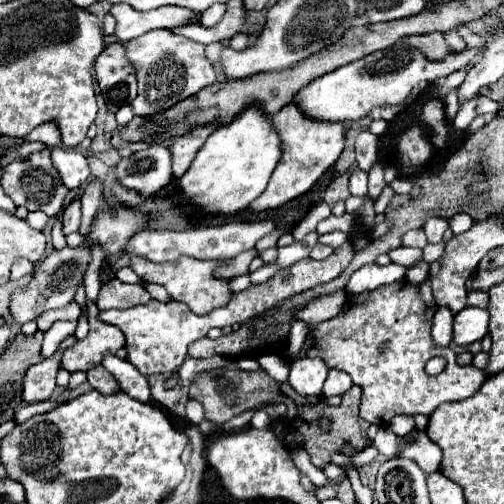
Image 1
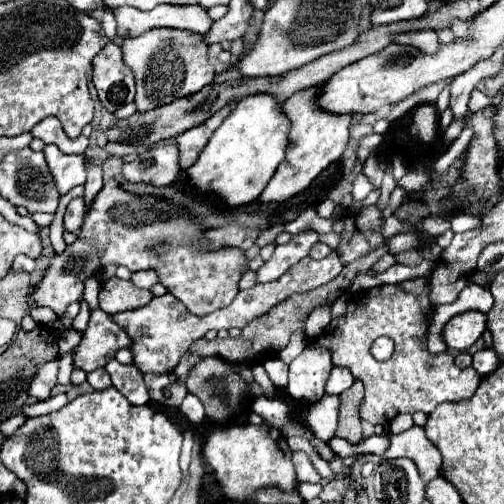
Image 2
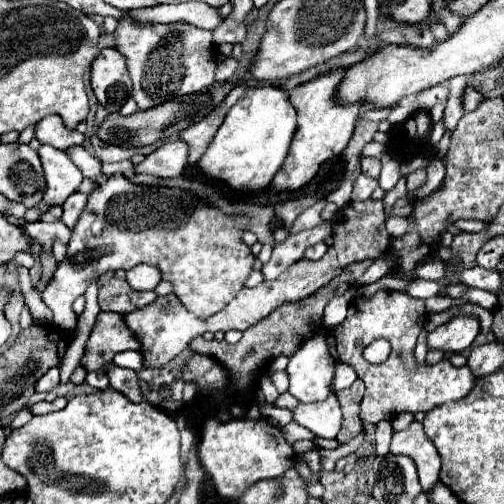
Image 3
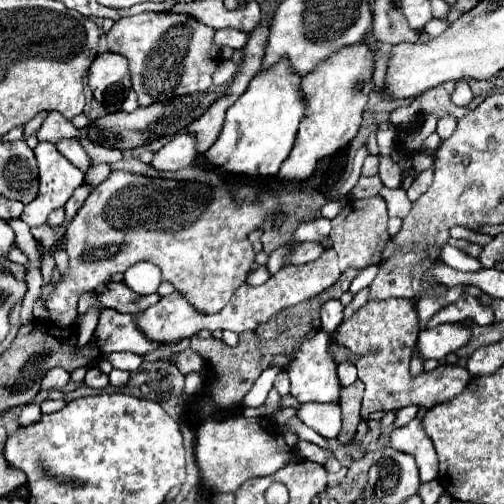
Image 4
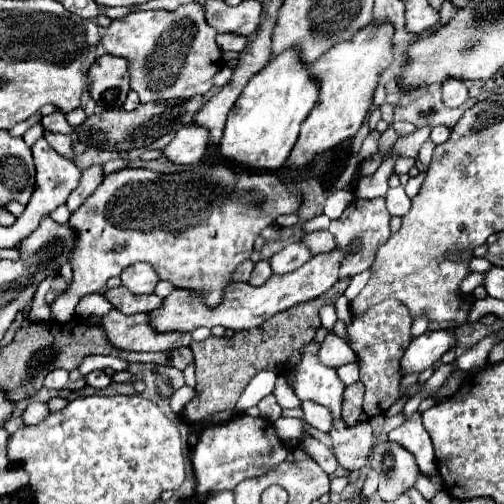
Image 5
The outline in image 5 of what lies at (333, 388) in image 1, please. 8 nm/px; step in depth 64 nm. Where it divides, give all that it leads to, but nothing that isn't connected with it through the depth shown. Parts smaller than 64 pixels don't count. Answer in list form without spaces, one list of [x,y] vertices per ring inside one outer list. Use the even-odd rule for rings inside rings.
[[[354,360],[354,362],[350,362],[350,364],[340,366],[340,368],[338,368],[338,376],[340,376],[340,380],[342,380],[346,386],[358,382],[358,378],[360,378],[360,360]]]

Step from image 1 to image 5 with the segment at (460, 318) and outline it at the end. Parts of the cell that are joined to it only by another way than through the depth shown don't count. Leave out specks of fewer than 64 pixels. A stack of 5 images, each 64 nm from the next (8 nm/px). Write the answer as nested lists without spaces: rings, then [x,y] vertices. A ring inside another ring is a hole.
[[[424,332],[422,336],[414,338],[408,350],[404,352],[400,360],[400,374],[420,374],[426,368],[432,368],[436,360],[440,360],[440,356],[452,346],[452,336],[448,336],[448,332]]]

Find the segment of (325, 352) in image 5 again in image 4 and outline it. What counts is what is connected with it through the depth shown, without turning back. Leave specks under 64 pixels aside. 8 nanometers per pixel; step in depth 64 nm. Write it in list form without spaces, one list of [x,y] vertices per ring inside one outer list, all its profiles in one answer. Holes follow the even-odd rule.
[[[330,340],[328,345],[328,353],[337,365],[343,362],[355,364],[358,361],[358,355],[355,355],[350,350],[339,346],[332,340]]]

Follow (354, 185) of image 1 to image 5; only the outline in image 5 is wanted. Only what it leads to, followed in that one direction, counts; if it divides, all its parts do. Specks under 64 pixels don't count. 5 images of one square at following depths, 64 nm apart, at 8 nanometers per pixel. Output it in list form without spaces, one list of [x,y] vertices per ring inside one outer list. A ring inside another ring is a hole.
[[[386,160],[372,176],[362,176],[354,194],[356,198],[386,198],[388,194],[388,180],[394,172],[394,162]]]

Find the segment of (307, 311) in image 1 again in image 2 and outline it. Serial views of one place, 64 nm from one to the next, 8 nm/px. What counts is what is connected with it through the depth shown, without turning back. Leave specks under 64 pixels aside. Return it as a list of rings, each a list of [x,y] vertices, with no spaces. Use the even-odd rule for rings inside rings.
[[[318,308],[316,312],[312,312],[312,316],[308,316],[308,338],[316,340],[328,324],[330,324],[328,308]]]

